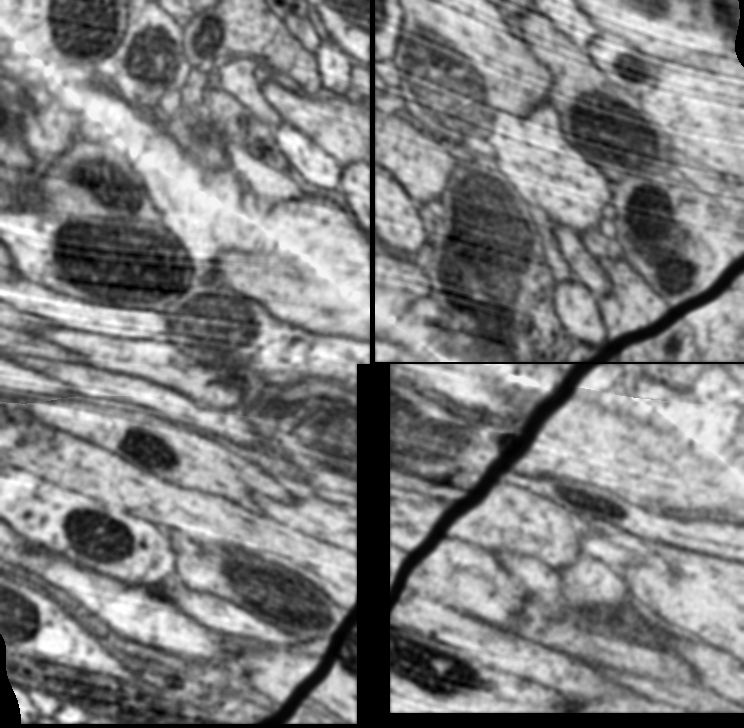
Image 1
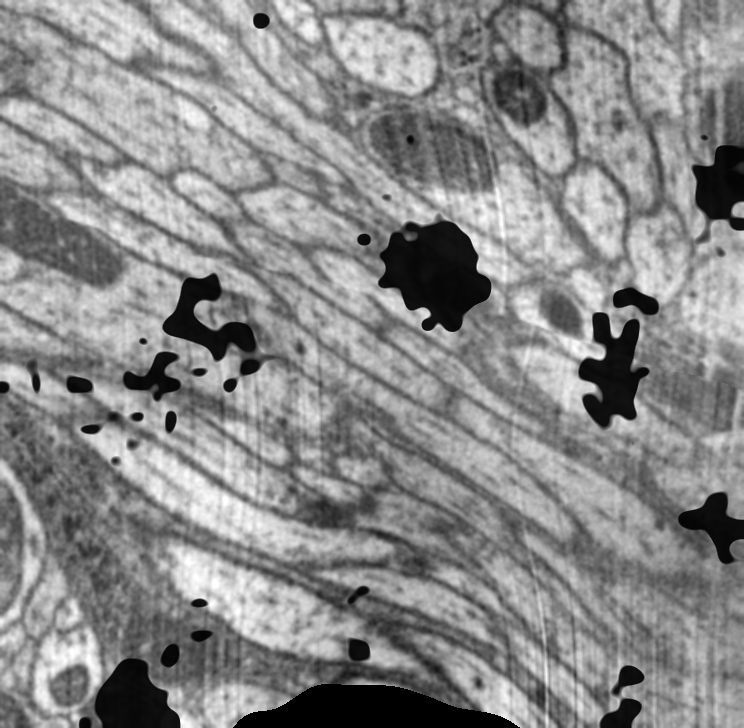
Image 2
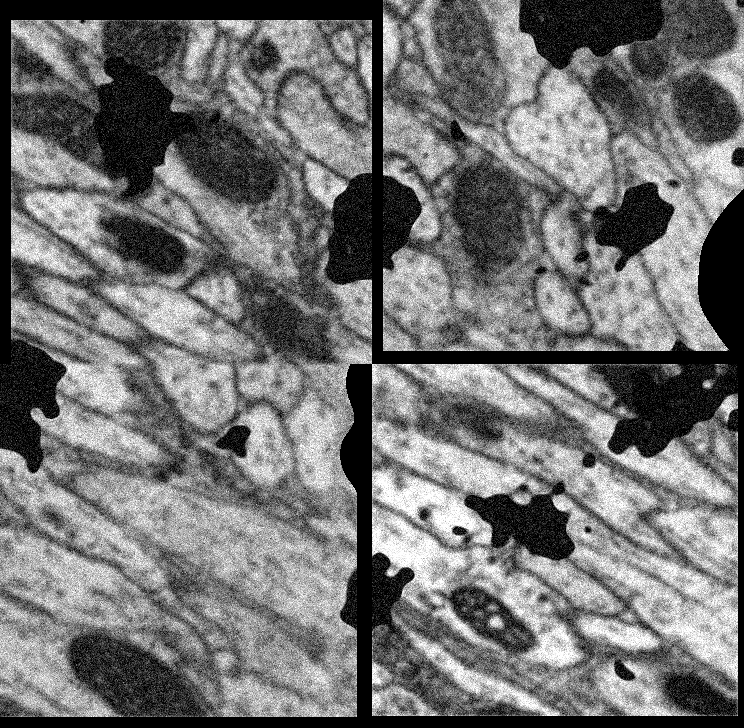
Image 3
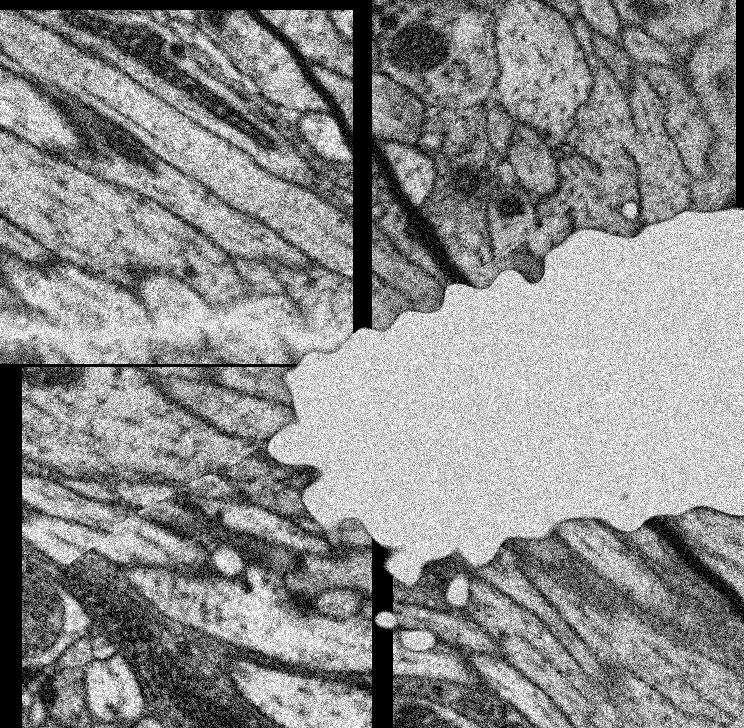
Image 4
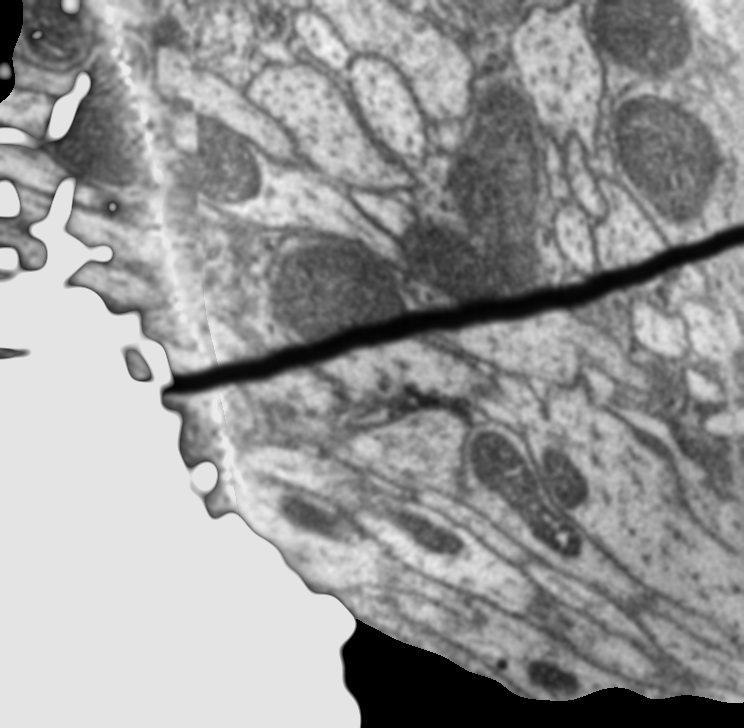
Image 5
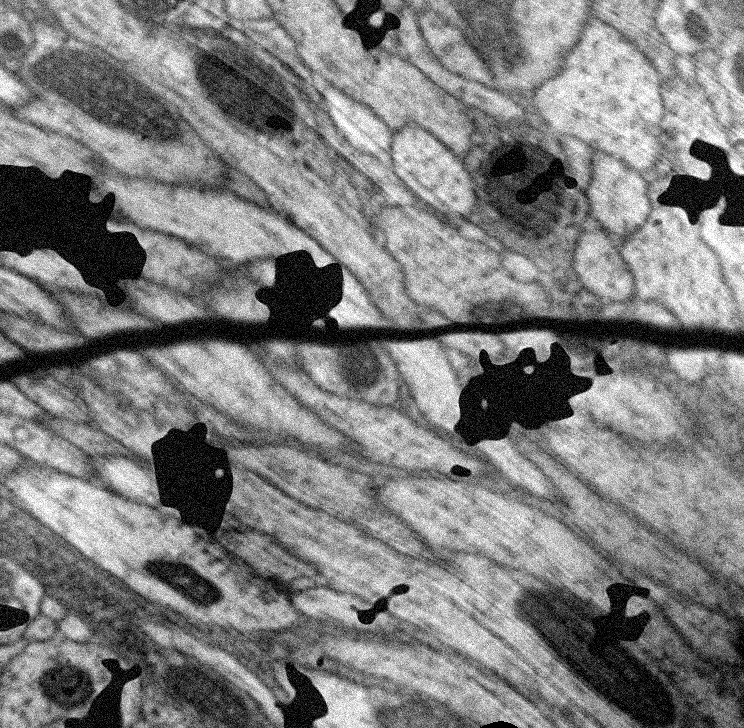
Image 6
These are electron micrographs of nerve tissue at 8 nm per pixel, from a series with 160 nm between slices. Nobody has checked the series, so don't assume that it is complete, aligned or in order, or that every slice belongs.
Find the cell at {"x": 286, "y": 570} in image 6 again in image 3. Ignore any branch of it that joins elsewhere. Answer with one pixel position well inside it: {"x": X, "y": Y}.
{"x": 586, "y": 594}

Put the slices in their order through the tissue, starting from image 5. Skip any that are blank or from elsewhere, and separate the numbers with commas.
5, 1, 3, 6, 4, 2

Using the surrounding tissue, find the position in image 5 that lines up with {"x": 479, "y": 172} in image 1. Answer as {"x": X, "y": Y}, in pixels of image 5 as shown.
{"x": 489, "y": 58}

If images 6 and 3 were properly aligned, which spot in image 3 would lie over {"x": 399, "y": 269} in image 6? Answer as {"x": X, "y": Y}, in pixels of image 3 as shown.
{"x": 361, "y": 312}

